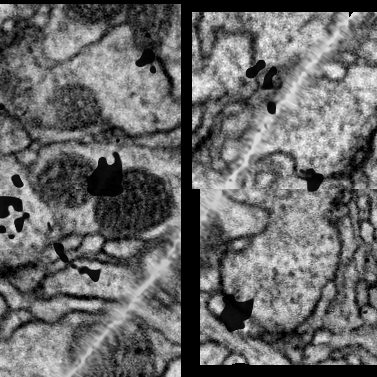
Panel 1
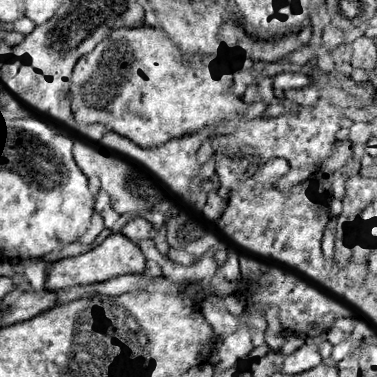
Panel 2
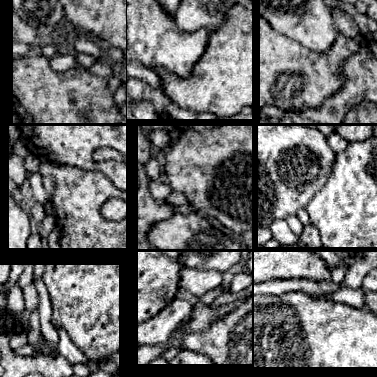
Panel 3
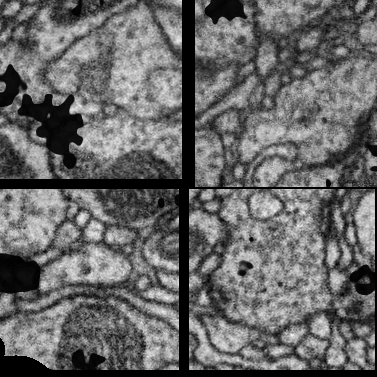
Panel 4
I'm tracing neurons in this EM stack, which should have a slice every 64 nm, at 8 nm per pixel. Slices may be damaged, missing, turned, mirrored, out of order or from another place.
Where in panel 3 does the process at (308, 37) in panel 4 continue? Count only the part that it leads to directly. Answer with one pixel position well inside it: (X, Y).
(83, 45)

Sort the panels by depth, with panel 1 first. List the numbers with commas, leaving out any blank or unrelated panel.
1, 3, 4, 2

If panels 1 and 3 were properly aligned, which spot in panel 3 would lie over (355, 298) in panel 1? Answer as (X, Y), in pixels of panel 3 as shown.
(32, 327)

